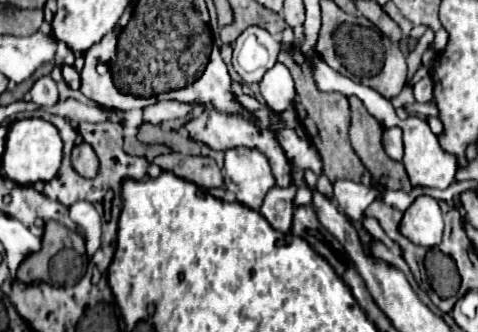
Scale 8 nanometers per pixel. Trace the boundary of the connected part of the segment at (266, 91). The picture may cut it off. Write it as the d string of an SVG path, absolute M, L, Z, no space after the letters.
M277 62L271 70L265 72L259 84L261 84L261 96L265 98L267 106L273 112L279 112L281 108L293 108L295 88L293 88L293 78L285 64Z

